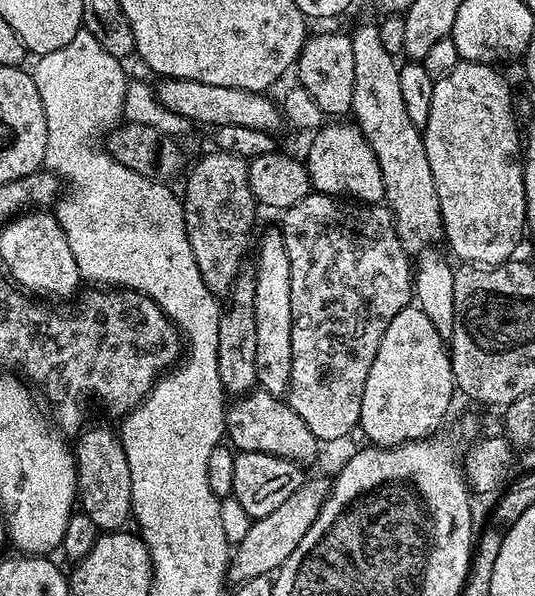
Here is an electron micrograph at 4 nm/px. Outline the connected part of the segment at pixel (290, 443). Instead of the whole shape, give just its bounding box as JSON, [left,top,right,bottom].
[226,390,318,462]

